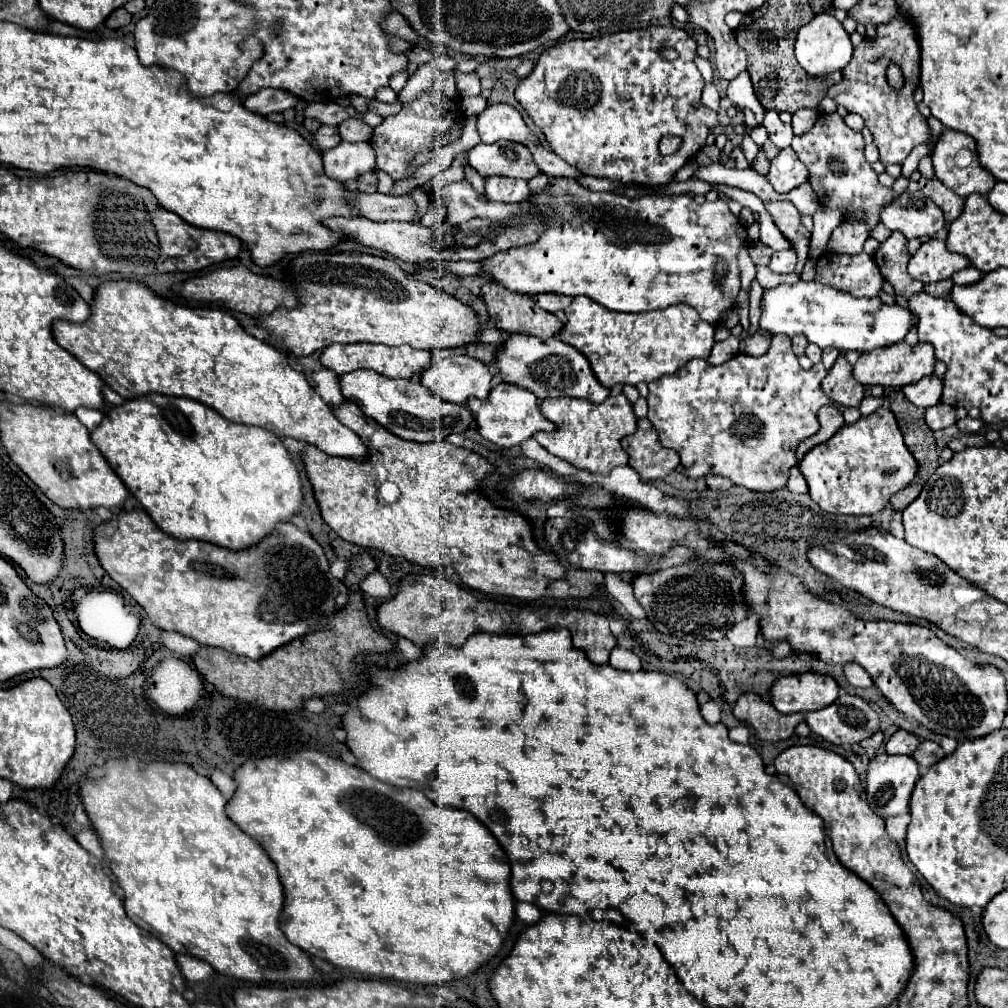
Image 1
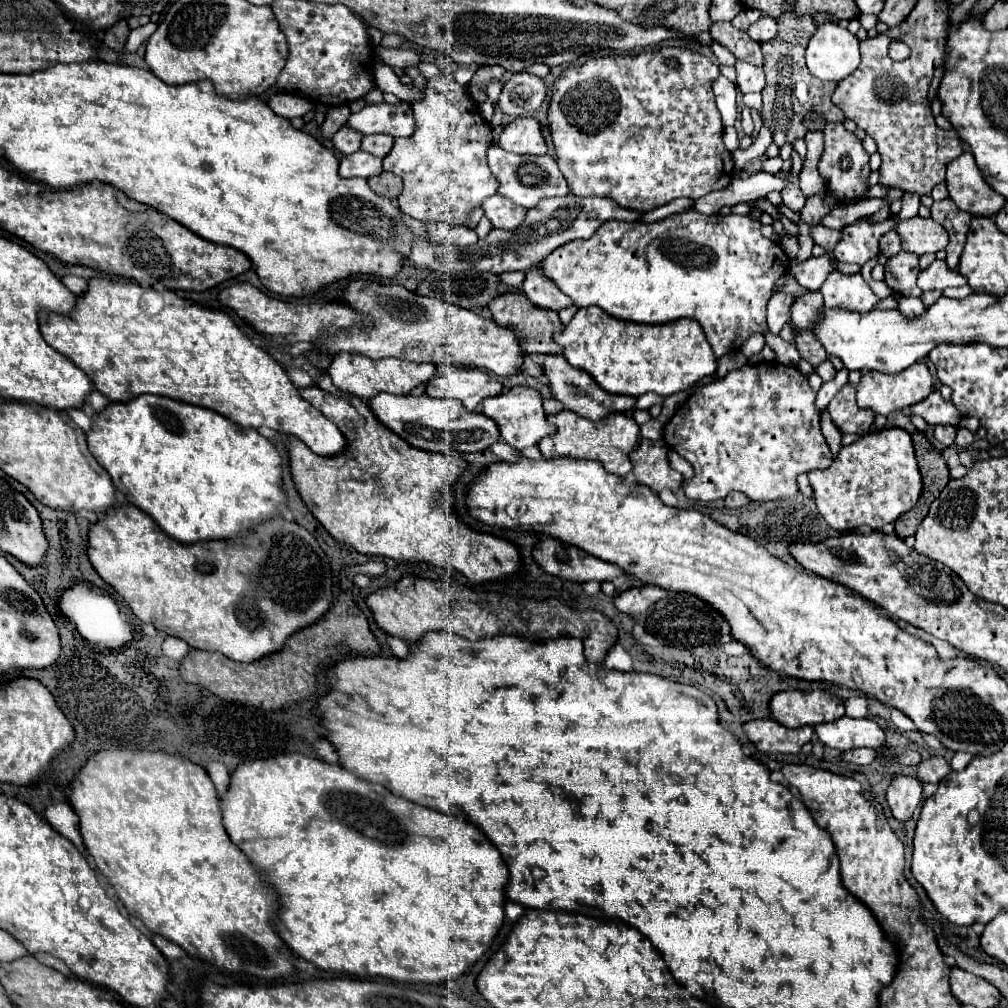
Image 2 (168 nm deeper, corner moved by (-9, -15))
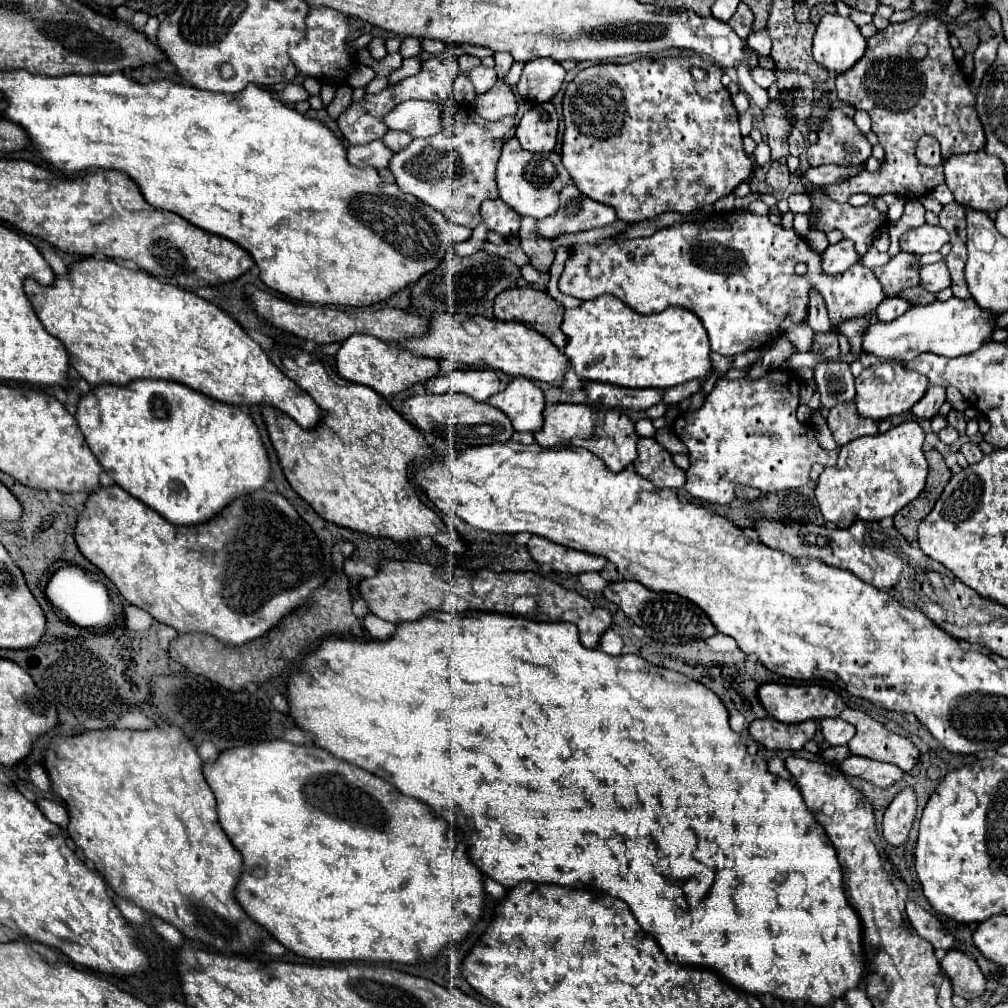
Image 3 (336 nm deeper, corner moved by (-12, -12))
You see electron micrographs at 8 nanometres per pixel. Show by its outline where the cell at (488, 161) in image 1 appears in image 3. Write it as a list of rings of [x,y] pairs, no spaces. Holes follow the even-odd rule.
[[[516,137],[504,141],[502,153],[498,159],[498,189],[500,199],[516,209],[520,215],[530,215],[534,219],[548,217],[558,209],[558,193],[570,185],[572,179],[564,169],[560,155],[556,151],[550,153],[528,153],[520,149]]]

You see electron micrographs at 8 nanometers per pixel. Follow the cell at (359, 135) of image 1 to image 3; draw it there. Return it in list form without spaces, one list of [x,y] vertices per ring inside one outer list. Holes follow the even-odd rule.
[[[388,131],[382,137],[382,141],[384,141],[384,145],[388,145],[388,149],[392,149],[396,153],[396,151],[404,149],[412,141],[412,137],[408,133],[404,133],[404,131]]]

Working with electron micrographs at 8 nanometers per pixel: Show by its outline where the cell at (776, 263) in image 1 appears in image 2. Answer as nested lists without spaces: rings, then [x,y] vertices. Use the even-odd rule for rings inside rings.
[[[823,254],[819,258],[809,258],[803,264],[797,264],[797,262],[791,264],[791,276],[803,288],[807,288],[811,292],[819,290],[823,286],[823,282],[827,280],[827,276],[835,270],[837,270],[837,262],[829,254]]]

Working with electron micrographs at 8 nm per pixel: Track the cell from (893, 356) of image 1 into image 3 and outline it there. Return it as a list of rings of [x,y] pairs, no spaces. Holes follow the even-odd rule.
[[[890,361],[890,367],[894,369],[894,379],[888,383],[882,377],[876,375],[876,365],[866,367],[858,377],[856,377],[856,407],[860,411],[862,417],[870,417],[874,421],[882,421],[888,419],[892,415],[900,415],[904,411],[910,411],[914,403],[918,403],[926,389],[928,389],[928,379],[916,371],[906,369],[902,363],[898,361]]]

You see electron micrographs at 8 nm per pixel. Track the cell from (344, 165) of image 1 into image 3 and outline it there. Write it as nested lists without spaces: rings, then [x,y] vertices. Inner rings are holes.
[[[372,141],[368,145],[356,145],[356,147],[348,147],[348,163],[354,167],[374,167],[374,169],[386,169],[390,159],[392,159],[392,151],[380,141]]]

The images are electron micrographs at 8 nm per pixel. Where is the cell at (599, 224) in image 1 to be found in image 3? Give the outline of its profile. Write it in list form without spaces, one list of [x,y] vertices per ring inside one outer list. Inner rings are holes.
[[[724,211],[724,215],[712,215],[704,223],[678,223],[640,239],[608,237],[596,243],[574,243],[560,275],[558,287],[562,293],[578,297],[582,301],[596,299],[606,293],[614,295],[624,305],[642,315],[660,313],[670,305],[690,309],[702,319],[708,337],[714,343],[712,351],[728,357],[734,357],[748,349],[758,349],[780,337],[790,325],[806,321],[810,287],[816,287],[822,293],[830,321],[834,325],[842,319],[868,315],[884,299],[880,283],[862,263],[852,265],[840,275],[824,275],[820,273],[820,255],[814,253],[802,237],[796,237],[794,231],[786,231],[780,225],[770,223],[768,217],[752,215],[748,211]],[[798,261],[808,263],[808,277],[796,275],[794,265]]]

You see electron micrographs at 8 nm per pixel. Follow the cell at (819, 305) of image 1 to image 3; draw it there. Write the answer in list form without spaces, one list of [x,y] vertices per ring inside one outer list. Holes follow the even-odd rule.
[[[950,297],[948,301],[934,301],[930,305],[914,305],[902,317],[884,323],[872,323],[862,335],[862,351],[876,355],[880,359],[896,359],[896,361],[910,361],[924,351],[934,351],[944,357],[960,357],[980,349],[986,341],[992,339],[996,329],[998,313],[990,309],[982,309],[976,301]]]

